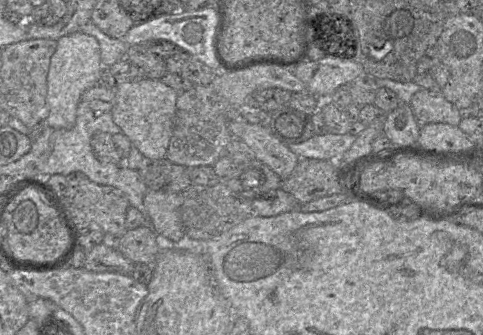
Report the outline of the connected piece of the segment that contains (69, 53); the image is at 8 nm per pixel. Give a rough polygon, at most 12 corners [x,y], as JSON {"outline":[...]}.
{"outline":[[96,38],[57,41],[47,76],[47,118],[70,129],[102,71]]}

